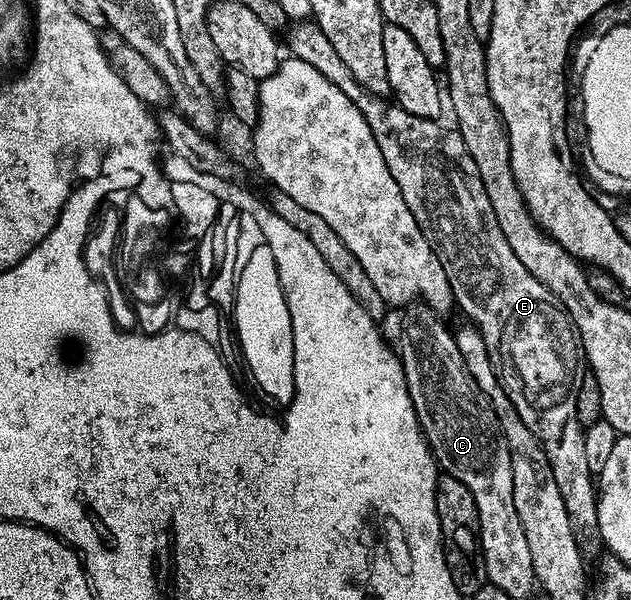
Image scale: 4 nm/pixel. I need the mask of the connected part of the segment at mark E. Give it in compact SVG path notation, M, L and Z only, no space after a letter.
M314 20L296 21L286 34L287 46L291 49L288 50L290 57L305 60L305 64L313 64L313 68L317 68L317 72L321 72L327 80L333 80L333 84L337 84L337 88L341 88L365 116L373 132L373 140L377 140L377 148L381 148L381 156L385 156L385 164L389 172L393 172L393 180L397 180L397 188L401 188L401 196L405 196L409 212L413 212L413 220L417 220L425 240L429 240L437 260L441 260L441 268L445 268L445 276L455 297L455 306L463 309L469 317L466 319L469 319L470 325L476 326L481 332L501 388L505 388L509 400L513 400L513 408L517 408L517 416L525 420L529 432L537 436L541 448L545 448L549 456L549 468L553 468L553 480L557 480L561 500L565 500L565 512L569 512L569 524L573 528L577 548L584 559L598 559L601 539L597 482L585 460L585 427L577 420L581 343L567 310L556 300L553 292L549 292L549 288L545 288L545 284L537 281L529 268L517 260L513 248L509 248L509 240L505 240L505 232L501 232L501 224L497 224L493 204L489 204L489 196L485 196L481 172L477 172L477 164L473 164L473 156L469 156L469 148L465 148L465 140L461 140L458 129L450 125L442 126L442 121L433 118L413 116L413 112L405 112L405 108L398 105L393 110L394 118L384 99L370 94L361 88L361 84L357 84L353 72L341 64L341 56L337 56L333 44L329 44L329 36L321 32Z

